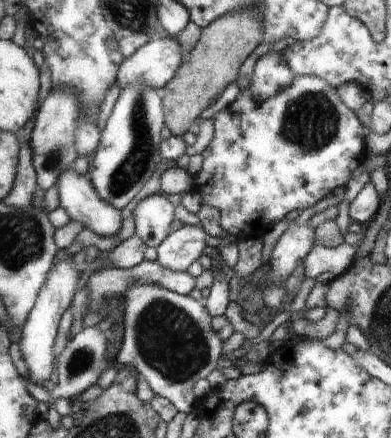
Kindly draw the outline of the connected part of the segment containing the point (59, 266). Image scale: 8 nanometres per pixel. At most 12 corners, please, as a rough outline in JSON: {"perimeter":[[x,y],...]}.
{"perimeter":[[72,258],[51,265],[22,328],[29,378],[49,388],[63,312],[79,284]]}

